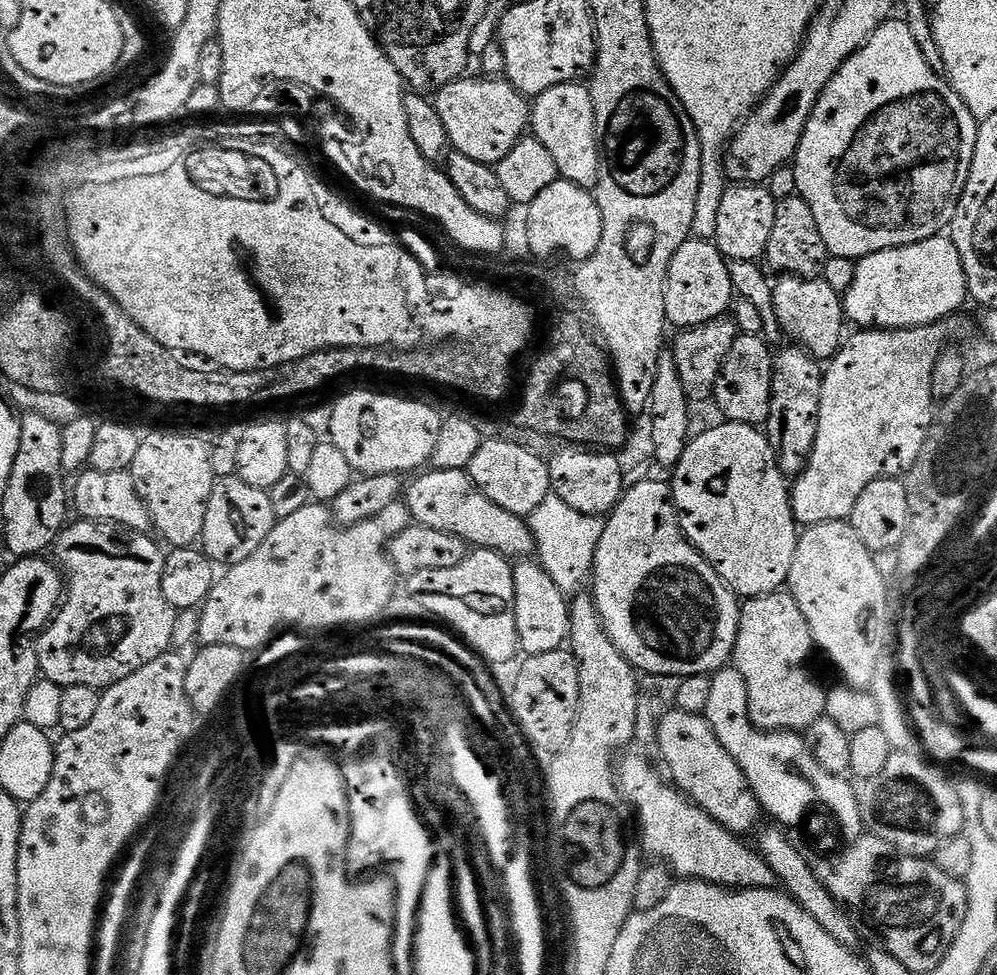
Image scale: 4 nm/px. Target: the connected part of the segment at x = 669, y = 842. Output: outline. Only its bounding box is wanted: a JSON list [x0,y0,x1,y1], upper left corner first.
[614,756,777,888]

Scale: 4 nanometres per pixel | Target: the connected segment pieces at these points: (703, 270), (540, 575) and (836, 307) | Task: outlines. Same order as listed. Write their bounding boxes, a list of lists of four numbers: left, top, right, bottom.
[[664,238,734,330],[512,558,570,656],[772,277,844,361]]

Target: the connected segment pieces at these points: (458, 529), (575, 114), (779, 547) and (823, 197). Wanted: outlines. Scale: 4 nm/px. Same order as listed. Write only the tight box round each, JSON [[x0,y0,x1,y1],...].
[[410,468,533,558],[530,82,600,190],[670,422,798,598],[795,18,974,262]]

